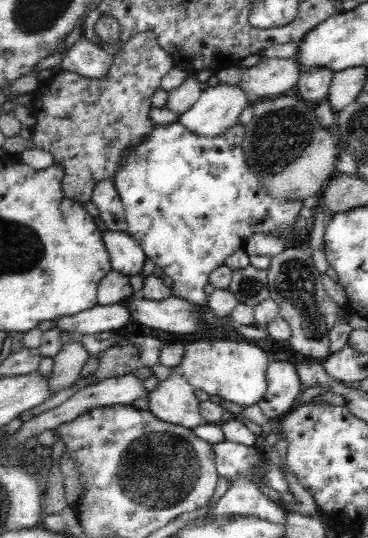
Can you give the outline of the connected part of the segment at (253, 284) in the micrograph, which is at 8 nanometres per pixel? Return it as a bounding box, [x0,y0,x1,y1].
[228,264,269,305]

